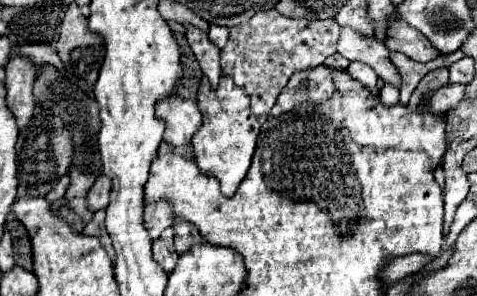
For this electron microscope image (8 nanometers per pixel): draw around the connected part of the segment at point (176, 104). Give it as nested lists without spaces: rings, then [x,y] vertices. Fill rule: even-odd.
[[[180,95],[160,101],[156,113],[166,121],[164,141],[174,147],[190,145],[190,139],[202,125],[202,117],[196,103],[182,99]]]

